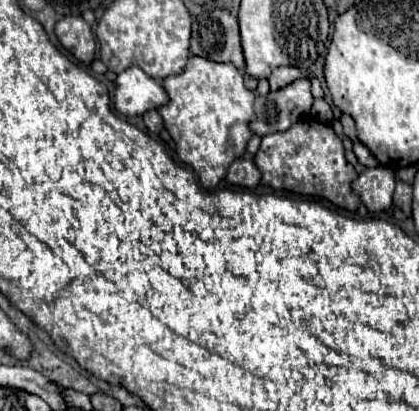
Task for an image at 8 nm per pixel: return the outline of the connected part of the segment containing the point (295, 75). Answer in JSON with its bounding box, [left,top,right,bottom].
[268,67,302,91]

